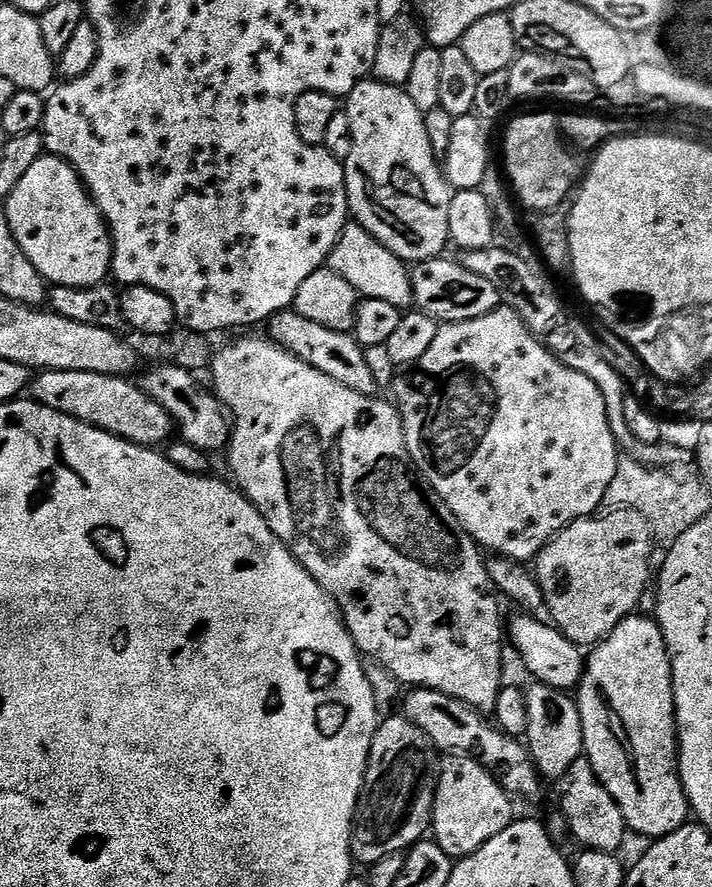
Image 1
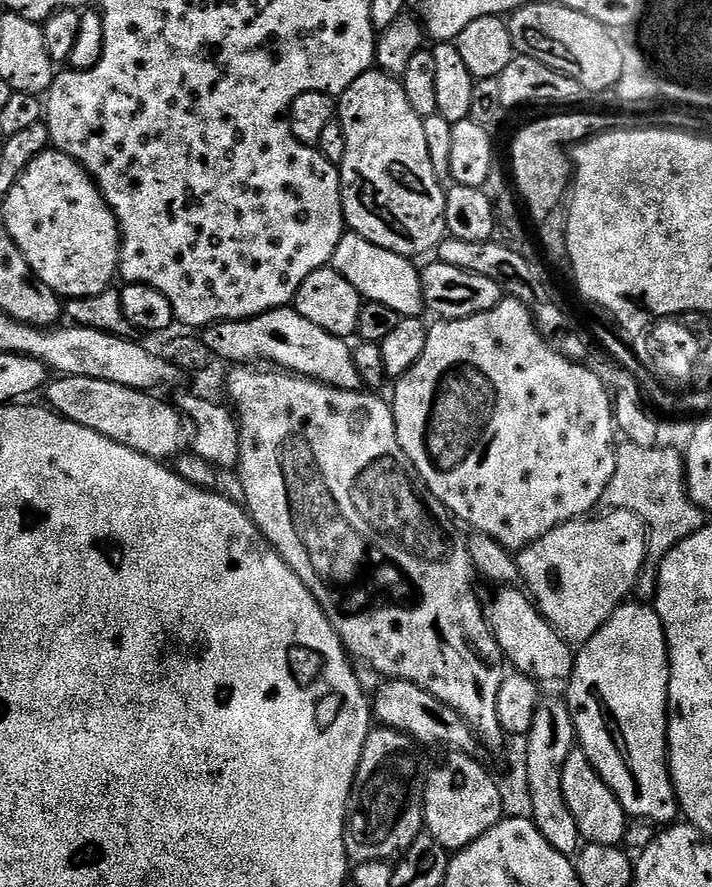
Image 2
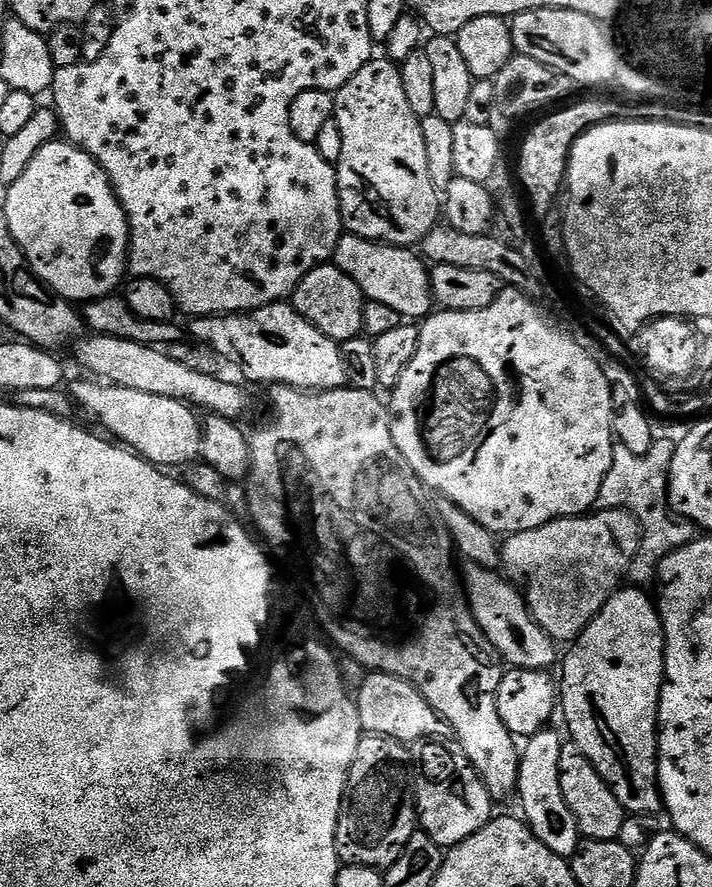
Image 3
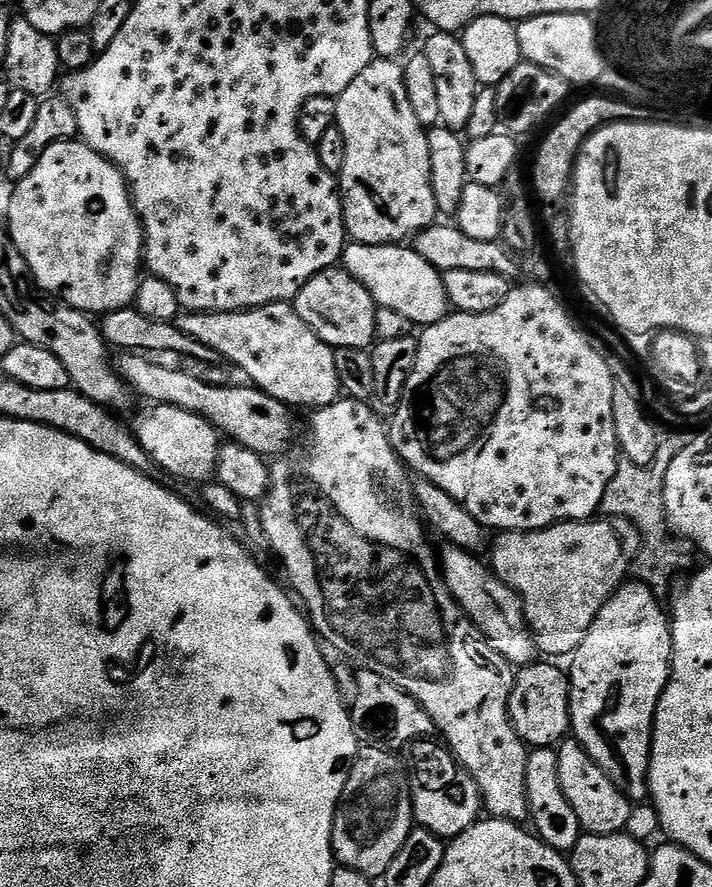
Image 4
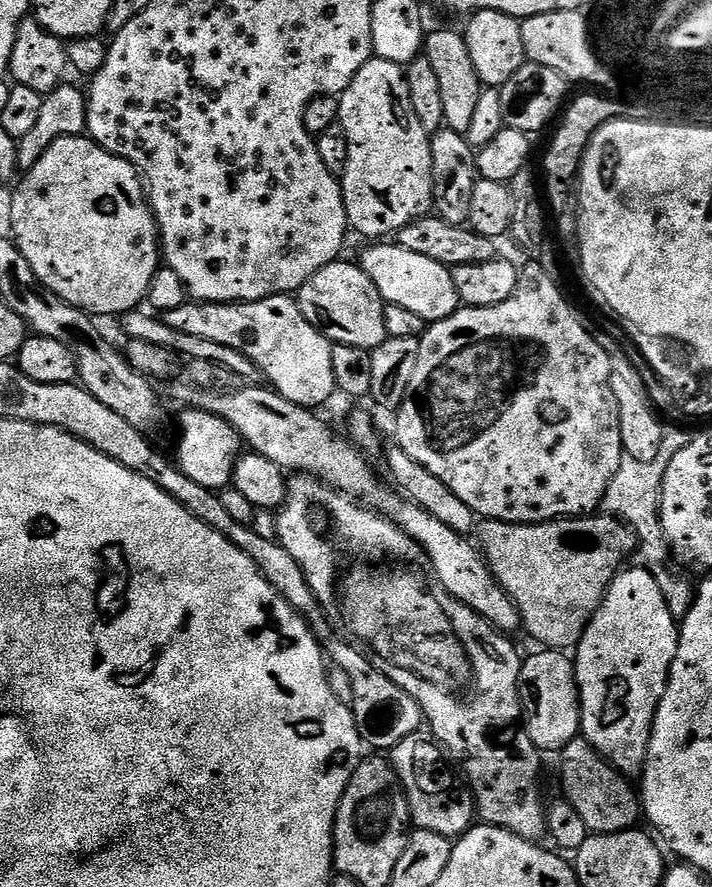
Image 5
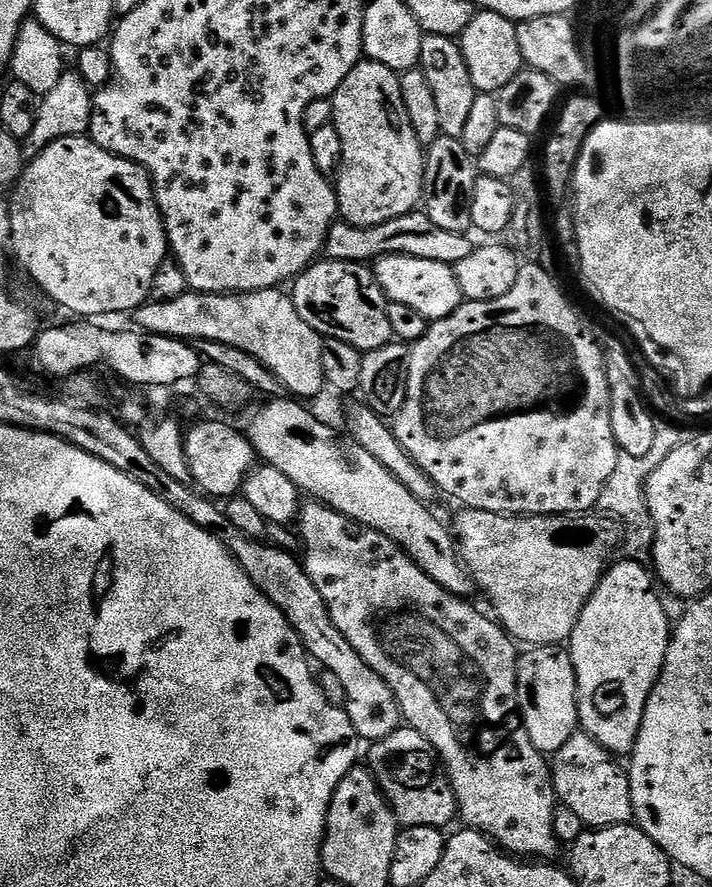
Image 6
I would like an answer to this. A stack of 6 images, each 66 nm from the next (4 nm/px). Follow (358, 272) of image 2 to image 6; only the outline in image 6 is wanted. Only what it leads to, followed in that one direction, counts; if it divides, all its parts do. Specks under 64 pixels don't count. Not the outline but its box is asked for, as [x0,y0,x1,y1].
[374,256,462,322]

